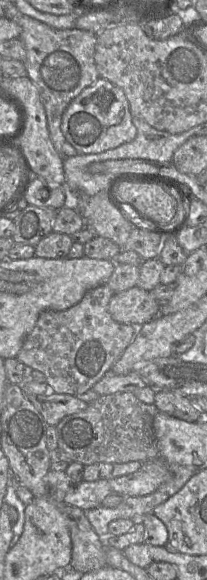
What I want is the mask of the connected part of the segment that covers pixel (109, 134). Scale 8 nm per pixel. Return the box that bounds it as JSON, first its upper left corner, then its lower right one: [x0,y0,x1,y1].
[61,77,137,154]

